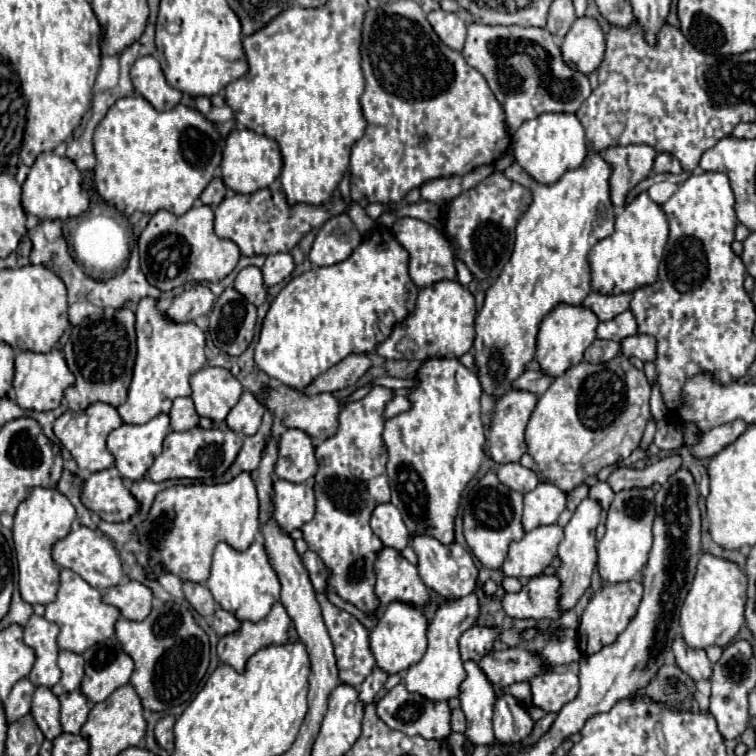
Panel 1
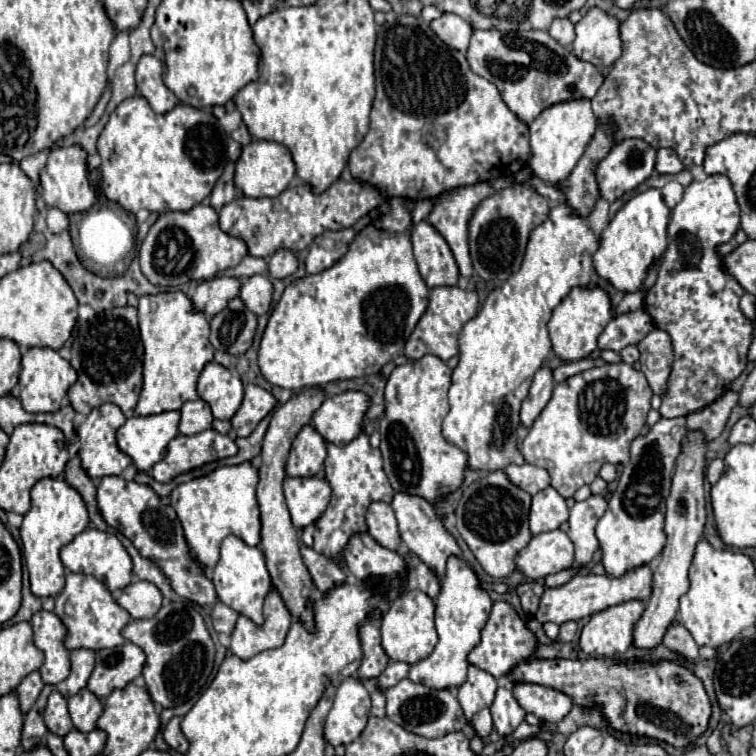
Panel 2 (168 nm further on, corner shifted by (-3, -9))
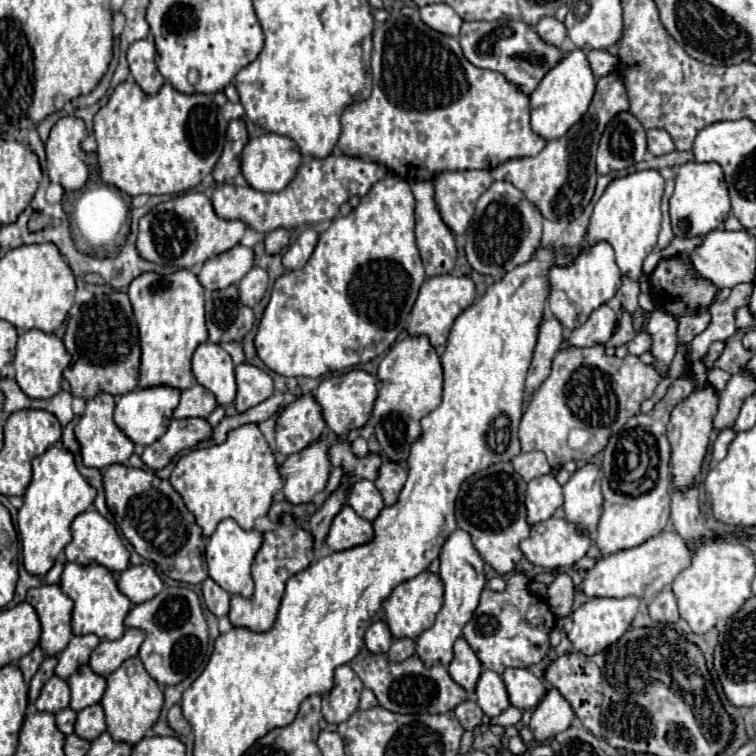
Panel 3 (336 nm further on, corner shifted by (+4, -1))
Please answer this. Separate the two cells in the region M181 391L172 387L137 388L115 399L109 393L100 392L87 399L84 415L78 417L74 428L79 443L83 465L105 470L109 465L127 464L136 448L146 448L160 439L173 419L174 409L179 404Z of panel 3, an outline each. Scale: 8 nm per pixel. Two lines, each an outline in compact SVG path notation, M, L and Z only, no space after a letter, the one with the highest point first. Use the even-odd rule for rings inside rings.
M152 387L149 389L137 388L116 399L113 414L114 423L122 433L132 441L134 447L146 448L160 439L173 419L174 409L179 404L181 391L172 387Z
M100 392L87 399L84 415L78 417L74 428L76 442L79 443L83 465L89 468L105 470L109 465L127 464L128 459L136 452L134 444L114 423L113 414L116 399L109 393Z

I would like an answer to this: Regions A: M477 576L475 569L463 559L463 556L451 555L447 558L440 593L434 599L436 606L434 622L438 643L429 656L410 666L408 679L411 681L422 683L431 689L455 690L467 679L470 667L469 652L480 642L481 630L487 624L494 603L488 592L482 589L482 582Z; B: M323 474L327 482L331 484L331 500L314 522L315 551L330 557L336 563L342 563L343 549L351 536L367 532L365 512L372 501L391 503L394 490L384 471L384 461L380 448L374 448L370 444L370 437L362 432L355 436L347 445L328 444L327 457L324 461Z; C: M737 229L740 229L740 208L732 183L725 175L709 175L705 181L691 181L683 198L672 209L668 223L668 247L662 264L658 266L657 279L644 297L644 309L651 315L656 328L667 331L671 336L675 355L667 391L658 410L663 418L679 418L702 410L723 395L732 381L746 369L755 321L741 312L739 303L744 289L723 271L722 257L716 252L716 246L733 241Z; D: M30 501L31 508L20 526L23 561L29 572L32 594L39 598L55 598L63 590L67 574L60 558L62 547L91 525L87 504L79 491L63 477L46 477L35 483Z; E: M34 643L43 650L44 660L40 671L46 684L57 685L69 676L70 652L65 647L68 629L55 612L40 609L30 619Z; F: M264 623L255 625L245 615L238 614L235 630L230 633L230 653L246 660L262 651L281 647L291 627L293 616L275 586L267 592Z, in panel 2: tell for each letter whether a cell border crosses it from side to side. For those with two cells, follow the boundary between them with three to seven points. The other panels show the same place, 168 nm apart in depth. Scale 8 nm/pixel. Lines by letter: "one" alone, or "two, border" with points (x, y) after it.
A: one
B: one
C: one
D: one
E: one
F: one

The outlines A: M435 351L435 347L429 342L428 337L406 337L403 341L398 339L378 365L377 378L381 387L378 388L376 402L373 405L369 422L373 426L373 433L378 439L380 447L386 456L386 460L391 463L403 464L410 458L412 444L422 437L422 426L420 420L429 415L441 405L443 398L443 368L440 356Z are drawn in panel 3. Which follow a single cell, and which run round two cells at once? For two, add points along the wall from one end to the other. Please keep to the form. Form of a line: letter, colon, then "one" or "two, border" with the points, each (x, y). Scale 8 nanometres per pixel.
A: one

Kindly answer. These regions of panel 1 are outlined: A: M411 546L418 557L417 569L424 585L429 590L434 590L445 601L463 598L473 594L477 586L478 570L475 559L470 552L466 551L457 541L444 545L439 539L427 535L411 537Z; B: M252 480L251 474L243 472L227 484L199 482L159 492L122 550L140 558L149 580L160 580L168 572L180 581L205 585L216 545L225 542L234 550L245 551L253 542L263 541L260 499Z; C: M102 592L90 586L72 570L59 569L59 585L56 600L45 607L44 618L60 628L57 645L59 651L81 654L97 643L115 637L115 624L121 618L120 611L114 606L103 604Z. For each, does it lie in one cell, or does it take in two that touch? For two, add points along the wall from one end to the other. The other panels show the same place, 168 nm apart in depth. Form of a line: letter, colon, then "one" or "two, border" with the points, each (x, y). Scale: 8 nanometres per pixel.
A: one
B: one
C: one

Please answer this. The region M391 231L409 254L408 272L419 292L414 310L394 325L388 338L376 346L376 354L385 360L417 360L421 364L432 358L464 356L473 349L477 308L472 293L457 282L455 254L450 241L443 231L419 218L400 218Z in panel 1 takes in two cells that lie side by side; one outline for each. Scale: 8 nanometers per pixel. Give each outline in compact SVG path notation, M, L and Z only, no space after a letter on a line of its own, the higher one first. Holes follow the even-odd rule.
M400 218L391 227L394 238L409 254L408 272L410 279L419 289L432 286L441 280L457 280L455 254L450 241L444 237L443 231L419 218Z
M441 280L419 289L414 310L394 325L375 352L385 360L417 360L421 364L432 358L458 359L473 349L476 315L475 298L468 288L457 280Z

